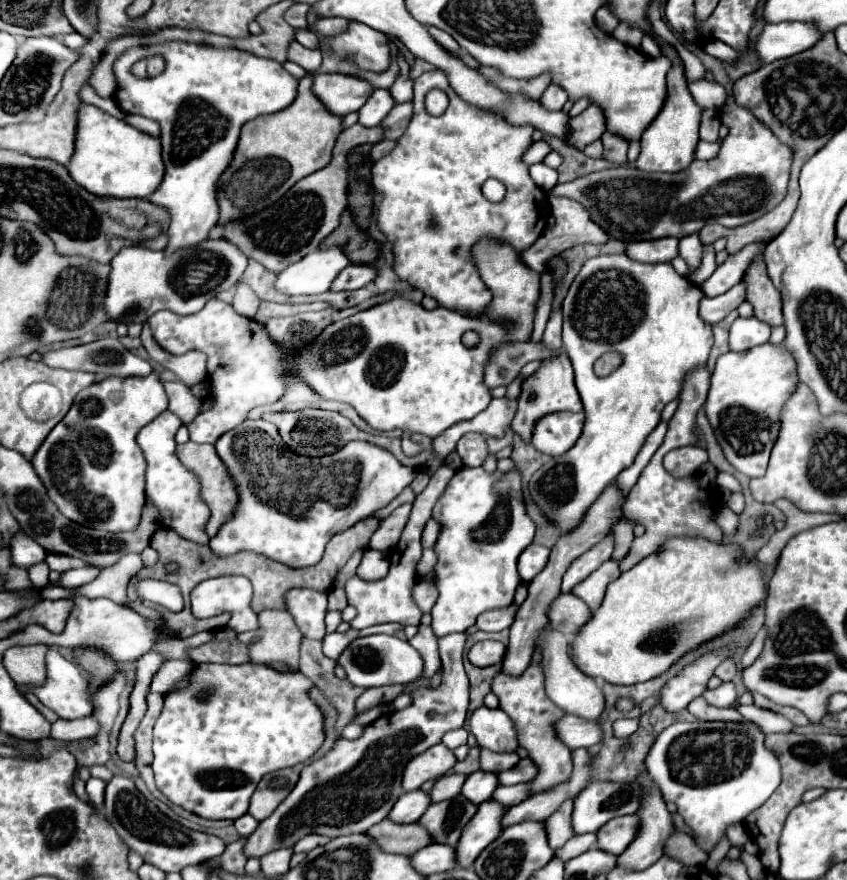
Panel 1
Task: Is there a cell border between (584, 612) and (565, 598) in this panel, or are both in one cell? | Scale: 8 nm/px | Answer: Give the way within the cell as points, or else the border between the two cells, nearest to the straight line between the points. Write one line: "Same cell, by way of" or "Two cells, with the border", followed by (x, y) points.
Same cell, by way of (573, 610)

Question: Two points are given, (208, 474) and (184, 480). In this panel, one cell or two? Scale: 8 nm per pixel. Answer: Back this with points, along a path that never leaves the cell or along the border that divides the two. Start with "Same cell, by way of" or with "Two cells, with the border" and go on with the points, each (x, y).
Two cells, with the border (177, 444), (176, 455), (182, 460), (182, 465), (187, 467), (199, 479), (200, 499), (206, 501), (205, 504), (210, 510), (210, 515)

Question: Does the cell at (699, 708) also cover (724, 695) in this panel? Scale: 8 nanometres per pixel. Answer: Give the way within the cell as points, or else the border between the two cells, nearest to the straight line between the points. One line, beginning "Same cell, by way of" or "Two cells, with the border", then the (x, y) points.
Two cells, with the border (702, 696), (710, 705), (713, 705), (714, 707), (726, 708), (736, 706)

